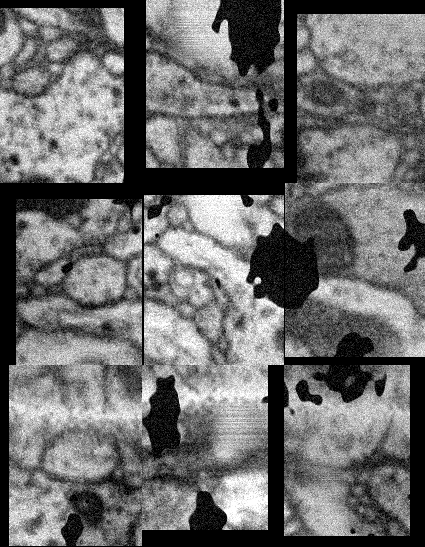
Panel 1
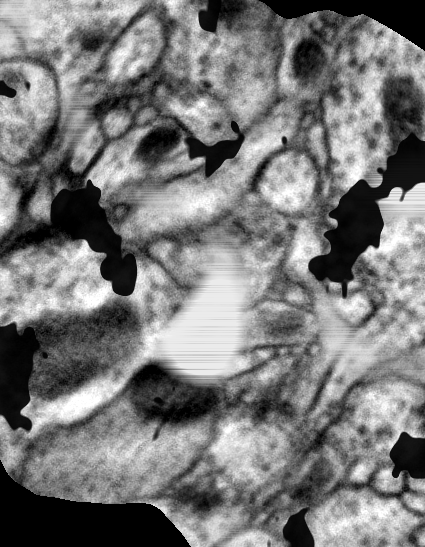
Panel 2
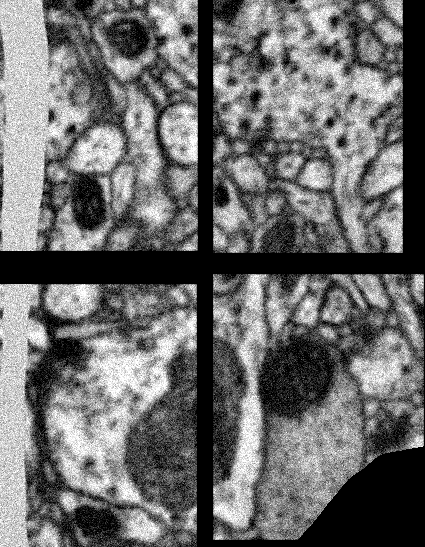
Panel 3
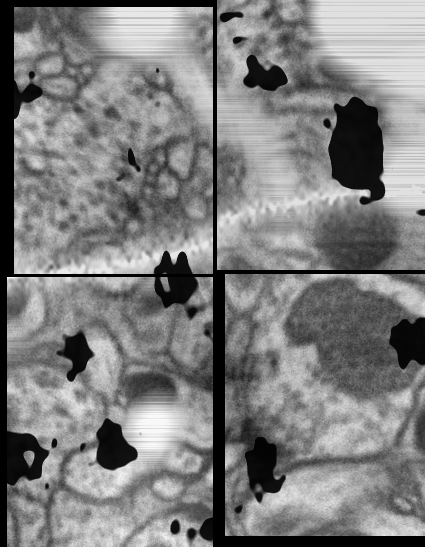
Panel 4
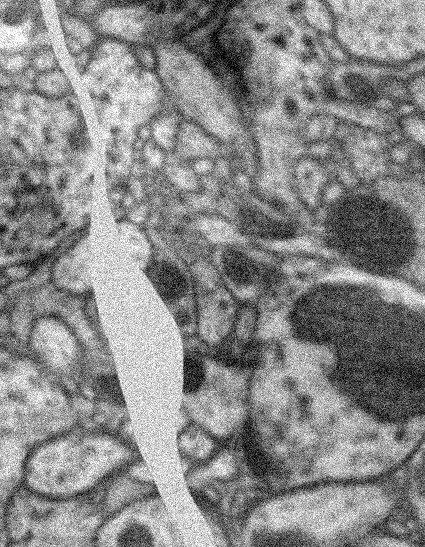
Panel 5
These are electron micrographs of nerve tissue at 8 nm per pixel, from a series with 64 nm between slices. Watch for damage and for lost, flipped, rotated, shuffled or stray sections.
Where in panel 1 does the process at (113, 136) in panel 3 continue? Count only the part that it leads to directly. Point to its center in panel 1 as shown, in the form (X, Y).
(83, 374)

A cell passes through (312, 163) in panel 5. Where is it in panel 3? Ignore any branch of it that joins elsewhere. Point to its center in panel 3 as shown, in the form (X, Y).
(336, 307)

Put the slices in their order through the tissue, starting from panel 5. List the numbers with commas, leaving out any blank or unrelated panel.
5, 4, 3, 2, 1

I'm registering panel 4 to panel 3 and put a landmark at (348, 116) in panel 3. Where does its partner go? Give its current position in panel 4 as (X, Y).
(130, 120)

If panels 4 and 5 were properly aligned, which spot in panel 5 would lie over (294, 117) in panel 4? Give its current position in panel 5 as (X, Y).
(318, 123)

